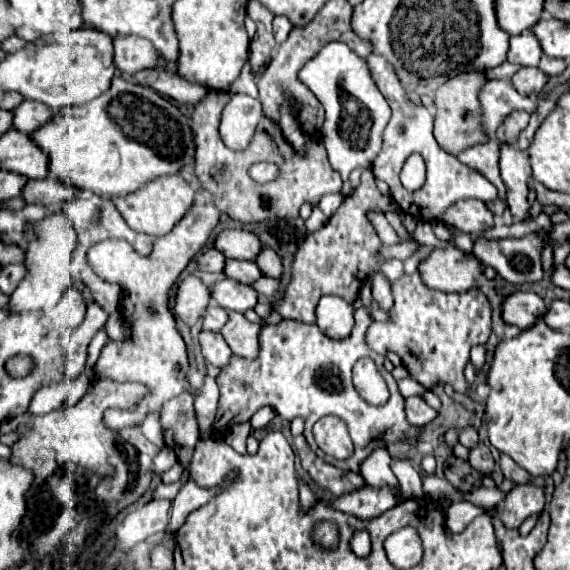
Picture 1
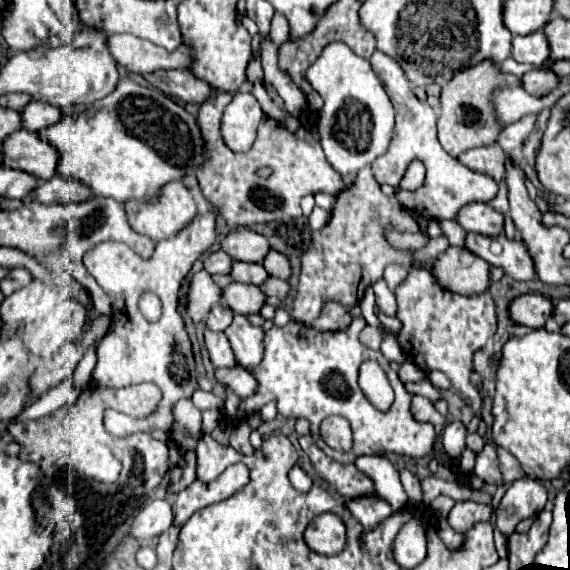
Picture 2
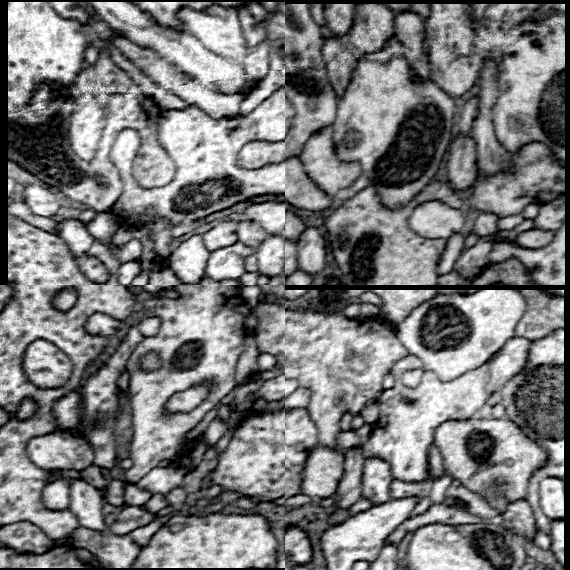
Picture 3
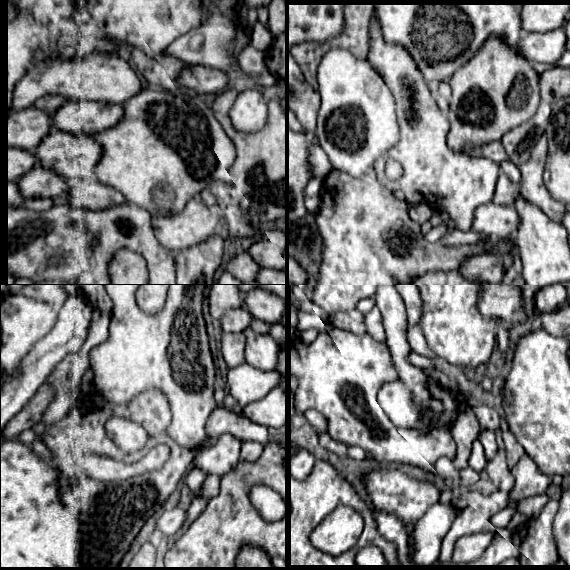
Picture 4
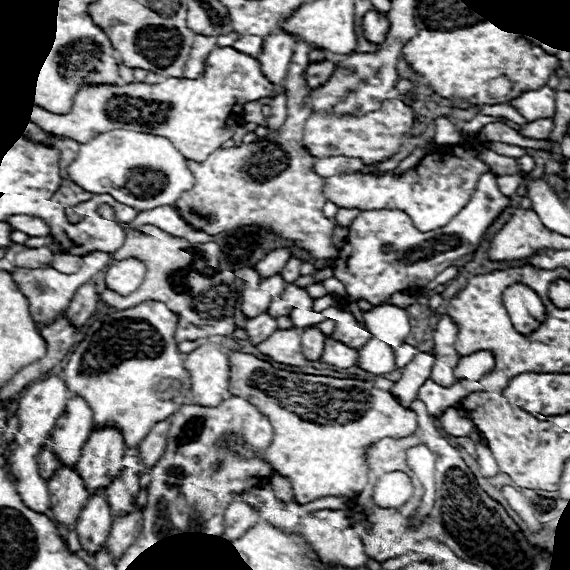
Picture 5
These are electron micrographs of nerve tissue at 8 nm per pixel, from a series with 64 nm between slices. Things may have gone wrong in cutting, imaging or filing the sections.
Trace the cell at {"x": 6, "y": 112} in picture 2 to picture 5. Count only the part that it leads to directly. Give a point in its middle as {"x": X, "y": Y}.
{"x": 69, "y": 495}

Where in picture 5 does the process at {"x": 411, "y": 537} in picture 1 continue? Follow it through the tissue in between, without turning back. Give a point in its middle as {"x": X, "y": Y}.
{"x": 559, "y": 216}

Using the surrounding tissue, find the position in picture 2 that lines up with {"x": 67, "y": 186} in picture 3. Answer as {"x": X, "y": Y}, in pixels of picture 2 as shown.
{"x": 149, "y": 491}

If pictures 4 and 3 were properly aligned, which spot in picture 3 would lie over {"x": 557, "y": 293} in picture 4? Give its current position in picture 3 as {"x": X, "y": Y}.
{"x": 305, "y": 560}

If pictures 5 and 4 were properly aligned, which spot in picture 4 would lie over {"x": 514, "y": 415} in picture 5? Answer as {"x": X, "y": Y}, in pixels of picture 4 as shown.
{"x": 230, "y": 533}

